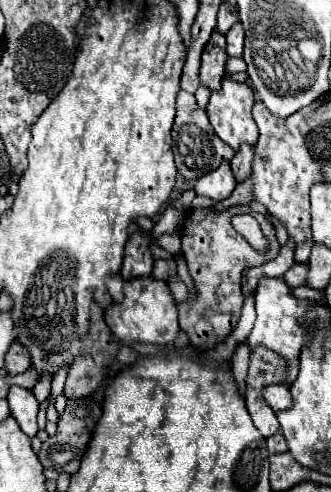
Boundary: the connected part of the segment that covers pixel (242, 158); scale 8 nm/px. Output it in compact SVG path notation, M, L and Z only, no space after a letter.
M243 145L235 157L231 159L231 169L233 169L233 175L237 179L237 183L245 181L249 175L251 175L251 163L253 163L253 147L251 145Z

